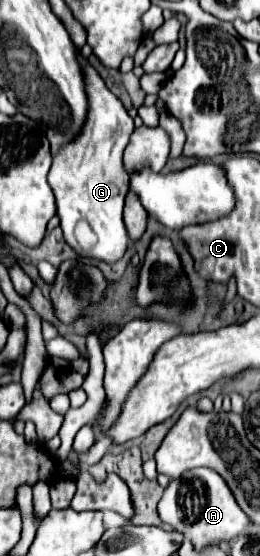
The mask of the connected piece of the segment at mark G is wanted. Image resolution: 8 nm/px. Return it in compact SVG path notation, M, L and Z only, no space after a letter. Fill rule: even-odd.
M82 56L80 62L88 66L88 82L92 82L92 114L88 114L88 126L84 126L84 134L80 134L76 142L62 146L62 152L54 156L48 182L56 196L60 226L64 230L66 242L80 256L114 264L132 244L122 216L124 198L128 194L128 174L122 166L122 154L136 126L124 104L104 86L98 72ZM80 220L88 220L90 228L98 236L98 242L90 248L82 248L76 240L74 230Z

